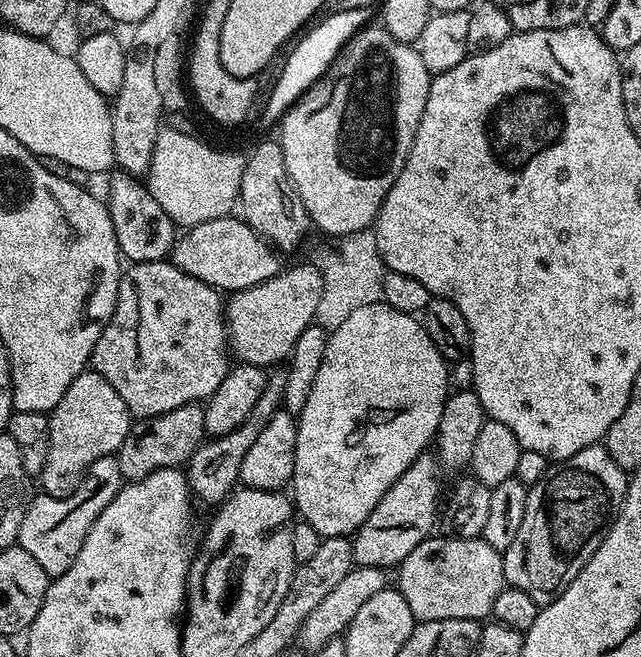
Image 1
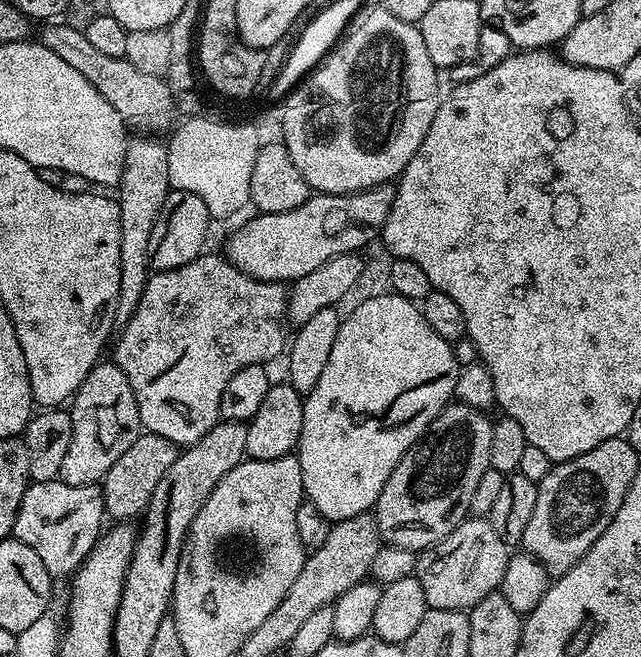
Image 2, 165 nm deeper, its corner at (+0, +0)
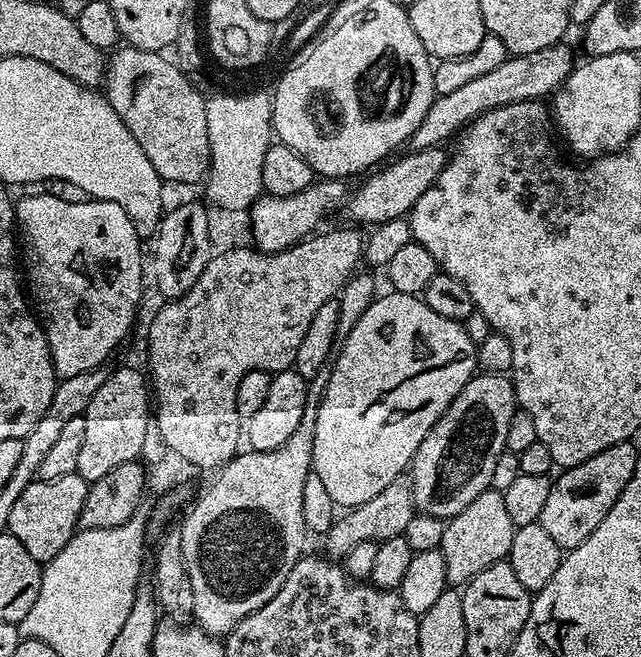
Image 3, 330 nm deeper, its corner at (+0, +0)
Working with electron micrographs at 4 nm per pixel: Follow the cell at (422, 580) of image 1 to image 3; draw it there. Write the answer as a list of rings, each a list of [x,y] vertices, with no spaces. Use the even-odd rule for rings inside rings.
[[[495,490],[479,494],[474,502],[470,502],[470,506],[466,506],[466,510],[451,517],[444,525],[442,542],[438,549],[446,562],[449,585],[466,585],[478,574],[482,574],[486,566],[494,566],[494,562],[505,559],[510,550],[510,542],[514,542],[516,529],[516,524],[510,522],[510,514],[506,511],[503,492]]]

